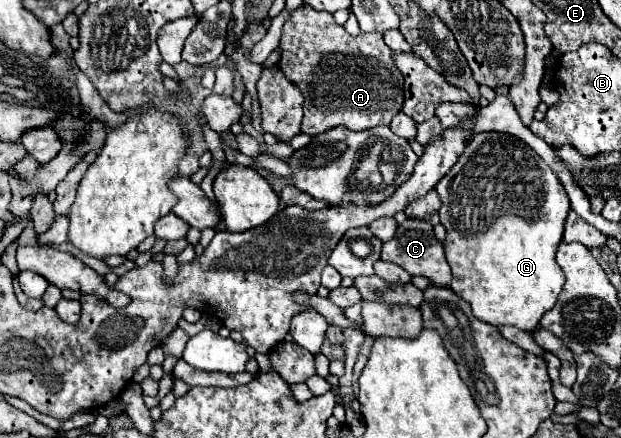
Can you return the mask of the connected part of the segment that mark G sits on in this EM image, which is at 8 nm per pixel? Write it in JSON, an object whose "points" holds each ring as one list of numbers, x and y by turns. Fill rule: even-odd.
{"points":[[478,133,454,167,438,181,436,193,442,201,440,223,446,227,446,259,452,267,450,289,472,305,476,319,494,327,514,325,520,331,534,333,542,315,558,301,566,281,554,255,562,241,570,201,554,171,520,139,506,133]]}

